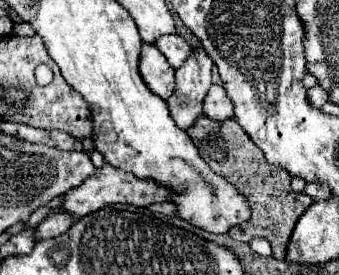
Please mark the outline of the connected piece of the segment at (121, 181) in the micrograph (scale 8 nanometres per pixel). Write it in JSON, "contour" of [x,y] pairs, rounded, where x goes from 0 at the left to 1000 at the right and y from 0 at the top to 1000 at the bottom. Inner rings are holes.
{"contour":[[[304,600],[245,673],[233,673],[227,687],[209,687],[204,702],[192,702],[180,753],[215,796],[239,796],[239,789],[251,789],[251,782],[322,745],[322,738],[381,738],[381,745],[398,745],[398,753],[434,753],[434,745],[487,731],[493,716],[499,716],[493,695],[481,695],[481,680],[469,680],[457,658],[398,651],[398,636],[386,636],[375,622],[339,615],[327,600]]]}

